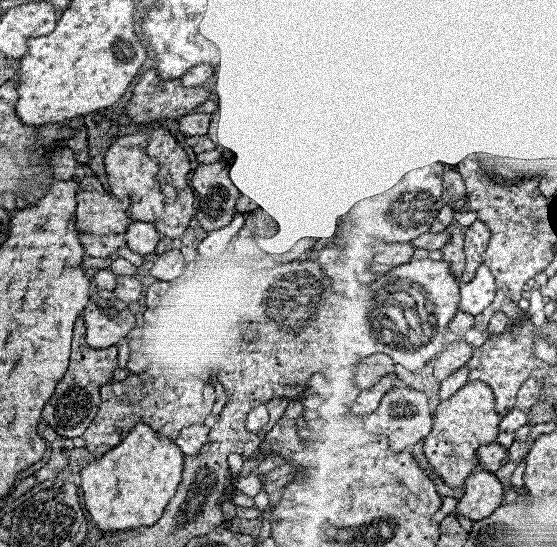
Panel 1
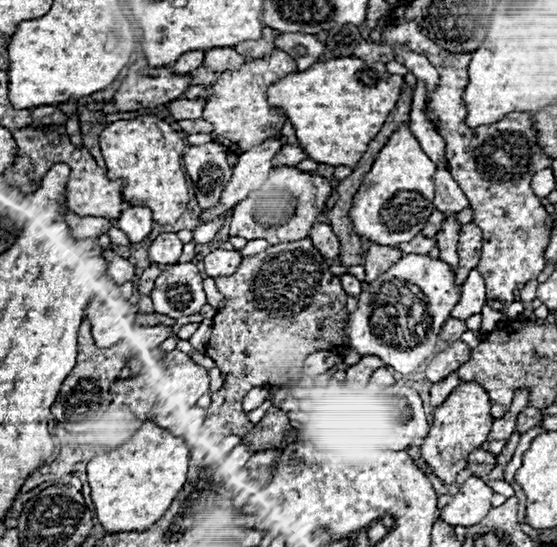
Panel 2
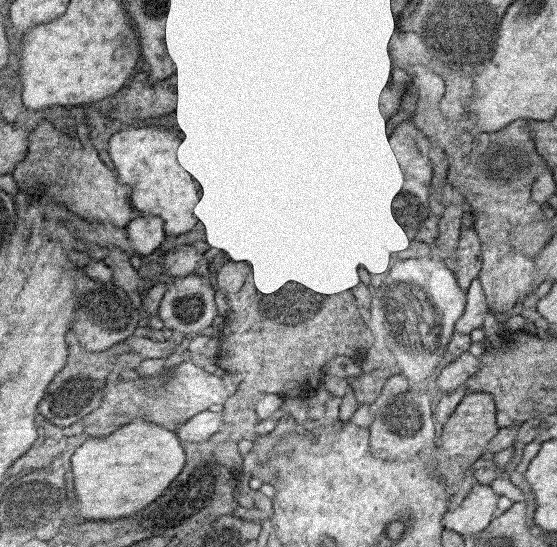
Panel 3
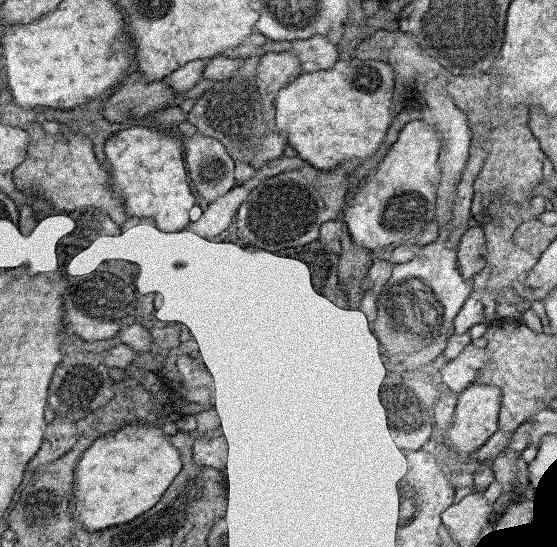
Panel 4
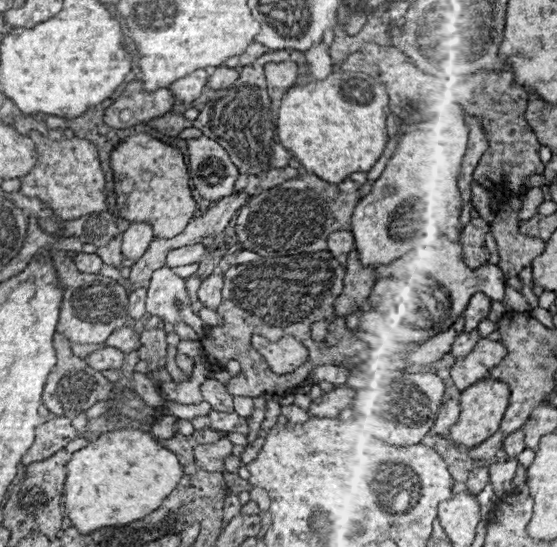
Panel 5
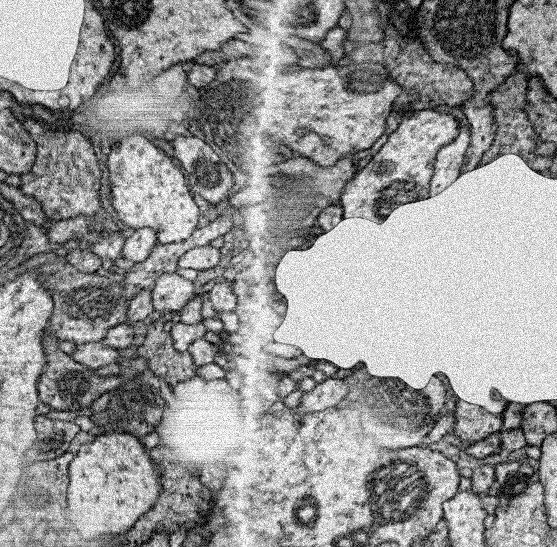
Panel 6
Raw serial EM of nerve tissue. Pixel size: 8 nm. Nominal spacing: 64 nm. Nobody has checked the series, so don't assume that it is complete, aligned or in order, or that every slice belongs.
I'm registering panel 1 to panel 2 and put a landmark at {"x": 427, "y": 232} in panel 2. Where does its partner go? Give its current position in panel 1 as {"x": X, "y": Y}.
{"x": 435, "y": 229}

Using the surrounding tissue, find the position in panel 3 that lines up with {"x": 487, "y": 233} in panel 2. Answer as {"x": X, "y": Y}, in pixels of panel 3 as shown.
{"x": 488, "y": 240}

